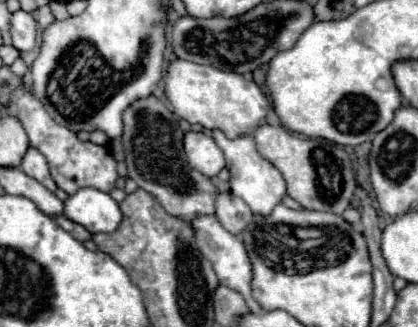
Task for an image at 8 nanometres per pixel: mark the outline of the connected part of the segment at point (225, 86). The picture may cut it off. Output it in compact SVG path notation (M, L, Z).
M180 58L168 62L164 92L176 116L184 118L190 124L200 124L208 130L218 128L228 138L250 134L256 126L264 122L270 110L270 104L262 90L256 86L252 73L238 74L230 70L214 70L212 66L198 66Z

